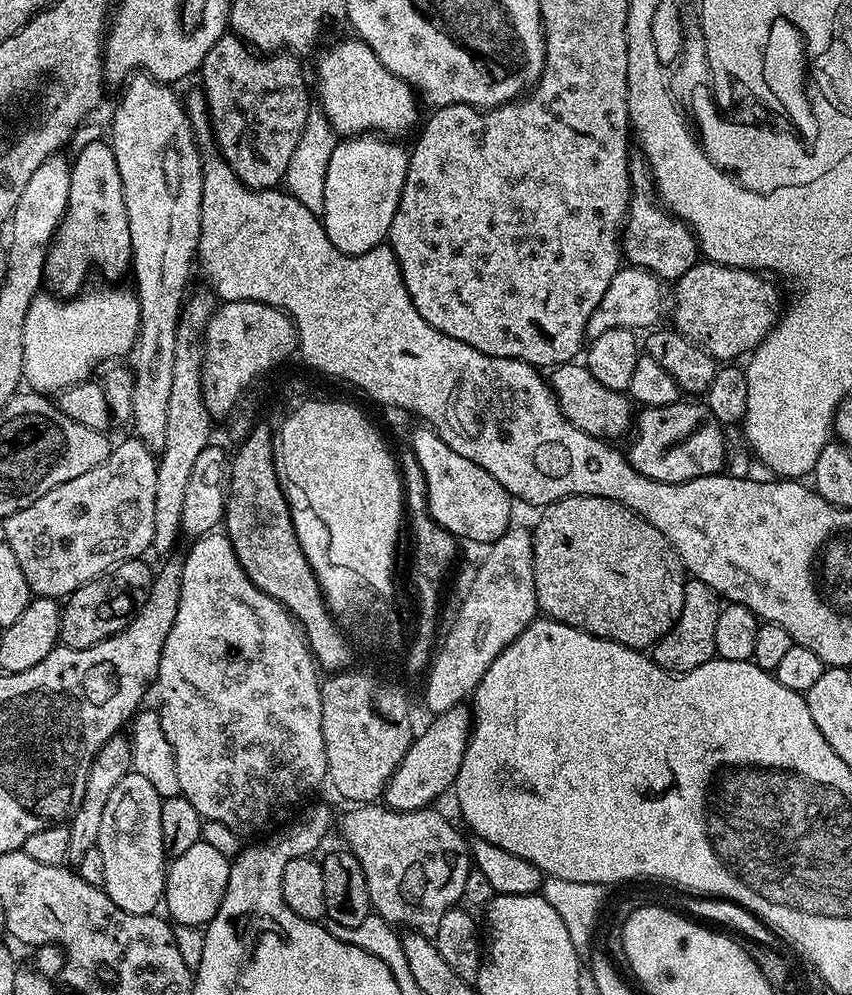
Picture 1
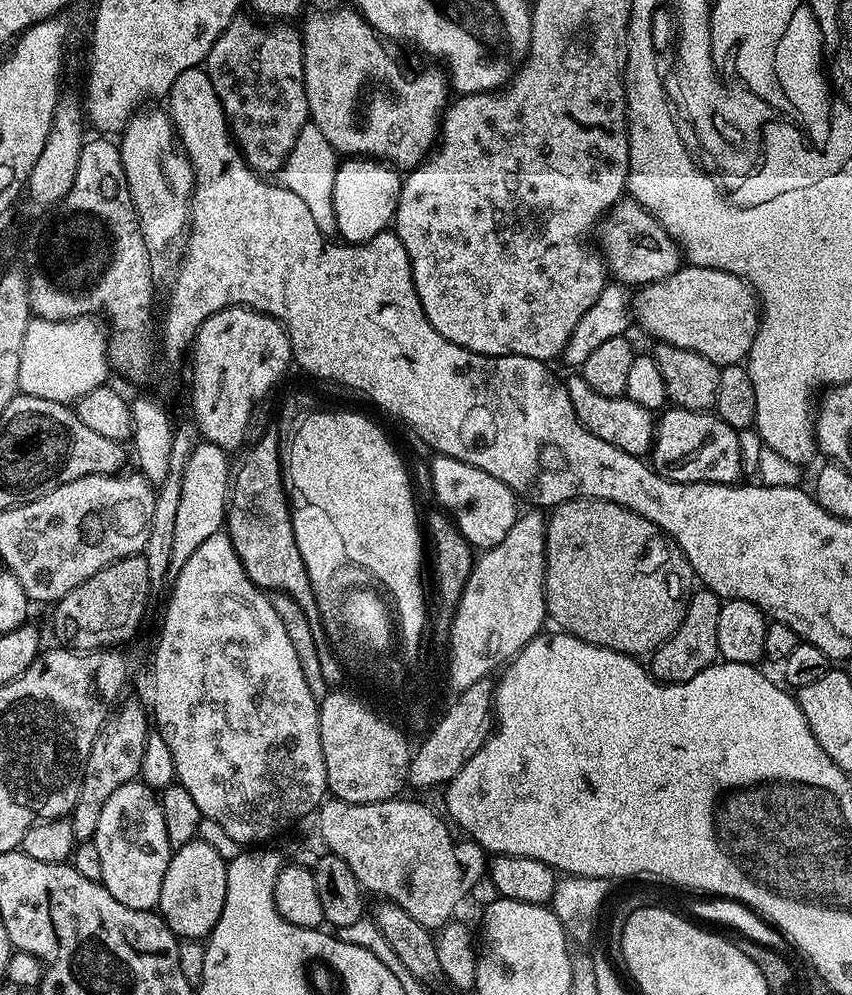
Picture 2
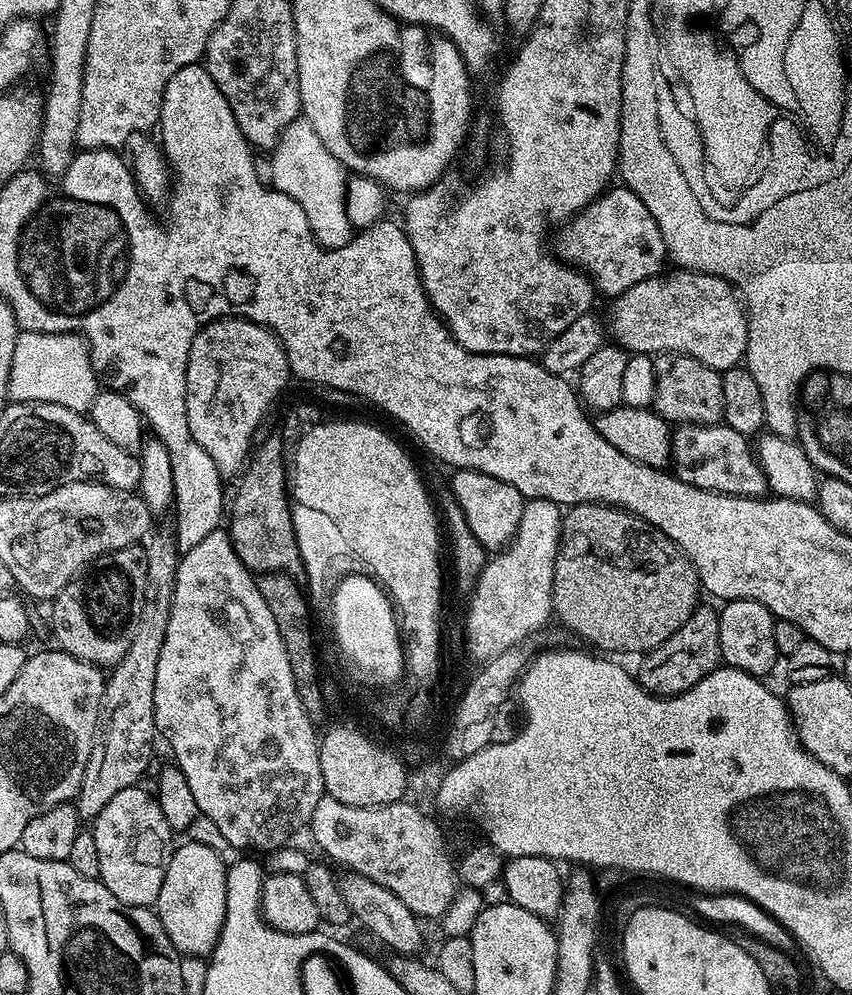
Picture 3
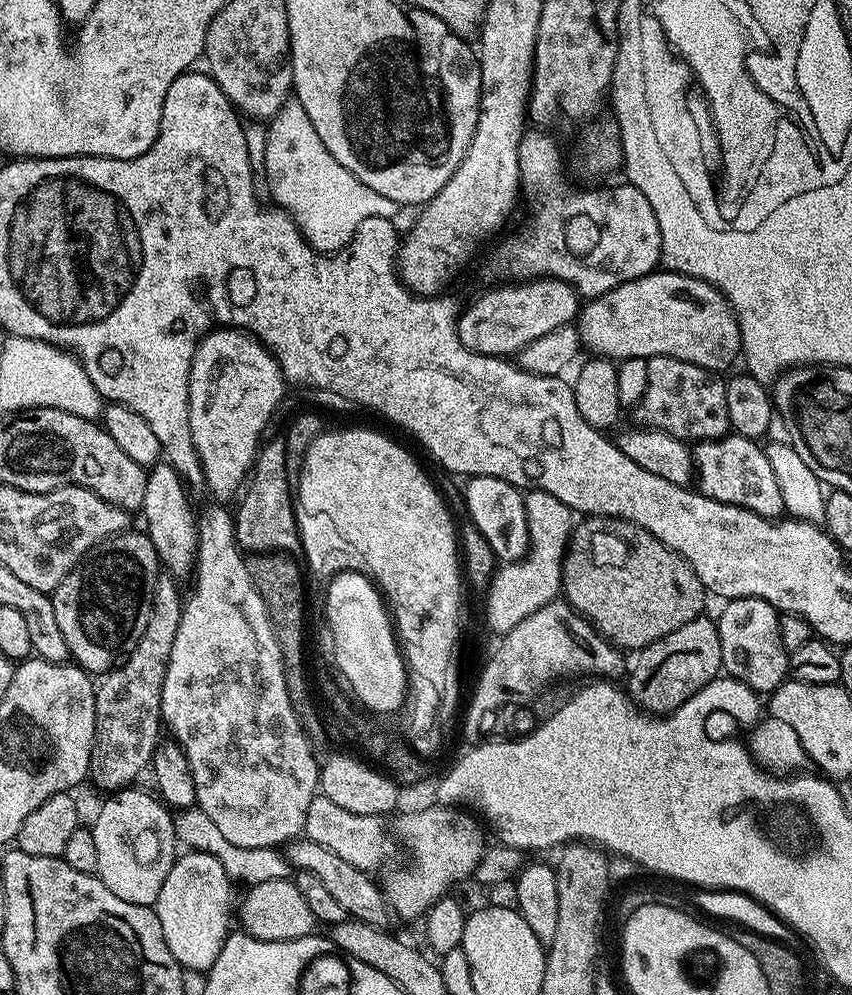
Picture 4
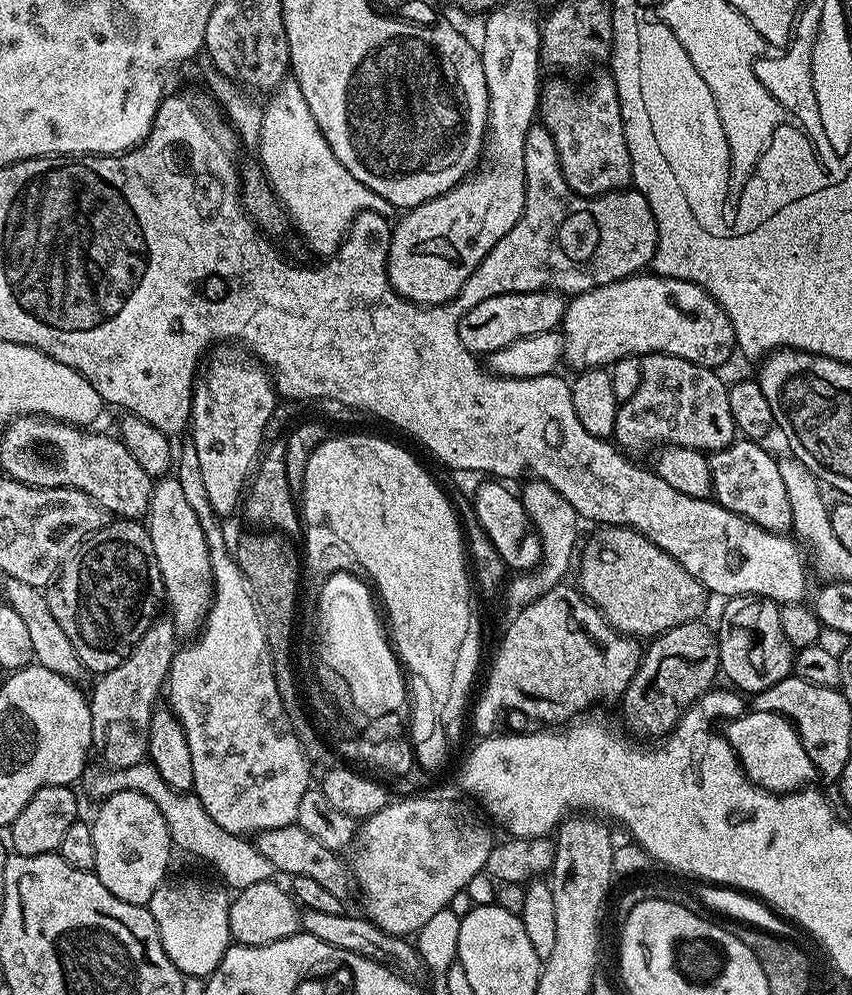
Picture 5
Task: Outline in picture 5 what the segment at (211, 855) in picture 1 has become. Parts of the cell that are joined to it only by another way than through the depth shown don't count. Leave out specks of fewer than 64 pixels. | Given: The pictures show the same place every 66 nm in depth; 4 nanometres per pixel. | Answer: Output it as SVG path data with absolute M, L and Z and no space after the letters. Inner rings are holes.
M186 876L169 879L160 884L146 905L159 928L159 938L167 957L185 977L210 976L231 945L229 934L229 906L227 889L217 881Z

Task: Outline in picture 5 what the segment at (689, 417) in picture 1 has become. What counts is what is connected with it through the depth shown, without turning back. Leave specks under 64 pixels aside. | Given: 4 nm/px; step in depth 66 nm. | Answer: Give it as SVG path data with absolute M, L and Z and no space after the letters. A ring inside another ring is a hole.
M737 438L721 452L711 453L708 456L708 466L712 479L712 496L716 503L721 504L723 508L754 522L762 530L784 534L792 527L790 502L786 498L786 485L782 483L782 473L778 470L780 460L772 457L764 447L763 443L755 440Z

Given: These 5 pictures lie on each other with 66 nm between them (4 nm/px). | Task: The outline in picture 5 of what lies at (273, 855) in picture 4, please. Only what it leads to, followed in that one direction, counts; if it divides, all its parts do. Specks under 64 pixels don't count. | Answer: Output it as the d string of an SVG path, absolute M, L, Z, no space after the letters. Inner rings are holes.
M135 764L129 768L114 768L89 775L88 792L97 798L112 796L122 790L134 790L138 794L146 794L158 810L162 810L162 818L166 818L166 826L170 830L170 838L177 849L189 852L200 860L209 860L219 879L229 889L239 890L246 886L254 886L254 882L266 882L273 879L274 869L266 854L262 854L251 839L230 834L230 830L222 830L210 814L206 814L206 806L192 792L176 792L166 782L162 782L162 774L151 764Z

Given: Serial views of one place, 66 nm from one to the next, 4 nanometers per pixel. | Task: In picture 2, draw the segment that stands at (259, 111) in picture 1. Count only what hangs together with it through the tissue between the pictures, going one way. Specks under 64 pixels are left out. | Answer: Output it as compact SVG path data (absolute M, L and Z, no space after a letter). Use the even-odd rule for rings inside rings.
M240 14L237 15L236 19L230 22L230 26L226 26L226 30L220 35L218 42L214 42L214 46L208 52L206 71L210 78L210 82L214 84L214 94L218 94L218 102L222 102L222 110L228 119L228 129L232 131L232 138L236 141L236 145L240 147L240 152L244 156L244 161L258 174L268 174L264 172L279 173L284 167L286 158L290 154L290 150L294 146L298 134L310 120L308 103L306 102L306 86L304 85L304 42L301 33L297 31L297 29L295 32L295 30L288 25L291 23L261 22L256 18L251 19L252 20L247 20L244 14Z

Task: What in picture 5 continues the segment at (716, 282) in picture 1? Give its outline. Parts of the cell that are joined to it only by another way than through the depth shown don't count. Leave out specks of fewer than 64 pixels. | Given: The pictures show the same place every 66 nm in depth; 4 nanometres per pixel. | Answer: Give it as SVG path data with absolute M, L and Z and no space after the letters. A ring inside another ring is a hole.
M637 274L624 280L610 282L606 286L592 288L571 297L564 309L562 321L564 333L564 360L573 364L573 369L603 368L627 356L645 357L652 352L686 358L698 366L713 370L723 369L723 364L737 351L736 335L730 318L722 306L702 286L678 278L666 278L655 274Z

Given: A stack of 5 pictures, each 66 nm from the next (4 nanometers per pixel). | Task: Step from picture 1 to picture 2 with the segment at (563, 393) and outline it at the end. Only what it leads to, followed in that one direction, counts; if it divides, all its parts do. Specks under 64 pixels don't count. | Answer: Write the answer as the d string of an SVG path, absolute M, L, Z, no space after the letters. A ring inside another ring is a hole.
M572 374L572 377L567 377L566 383L570 402L574 406L574 414L578 414L578 422L582 422L582 426L586 426L586 430L590 430L590 434L594 434L594 438L602 438L602 442L610 442L610 446L618 446L618 450L626 450L626 454L631 456L644 458L651 453L652 439L656 437L657 422L653 409L646 406L638 406L638 402L634 402L625 395L603 396L598 394L591 389L590 384L580 374Z

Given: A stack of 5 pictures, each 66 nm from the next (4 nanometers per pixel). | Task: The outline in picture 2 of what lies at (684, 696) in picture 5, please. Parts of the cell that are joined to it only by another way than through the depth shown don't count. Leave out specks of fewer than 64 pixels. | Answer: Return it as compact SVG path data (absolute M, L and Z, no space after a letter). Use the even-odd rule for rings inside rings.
M696 590L689 595L688 613L682 618L678 630L674 630L672 637L651 653L650 671L657 680L669 684L682 684L685 680L694 678L694 674L717 663L720 656L718 614L721 603L721 597L715 592Z

